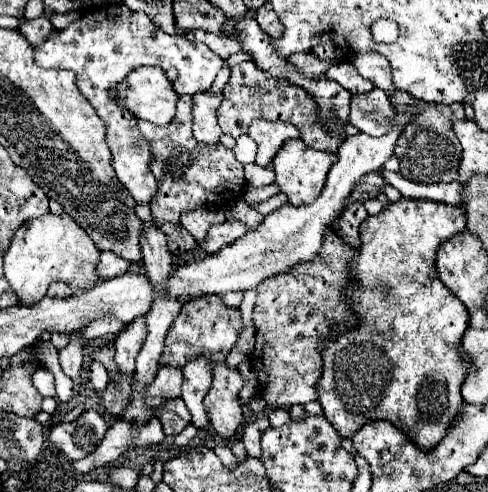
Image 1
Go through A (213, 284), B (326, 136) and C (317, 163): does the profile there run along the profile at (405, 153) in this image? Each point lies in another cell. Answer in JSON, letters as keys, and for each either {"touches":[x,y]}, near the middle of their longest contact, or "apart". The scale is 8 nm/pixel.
{"A":{"touches":[402,129]},"B":"apart","C":"apart"}

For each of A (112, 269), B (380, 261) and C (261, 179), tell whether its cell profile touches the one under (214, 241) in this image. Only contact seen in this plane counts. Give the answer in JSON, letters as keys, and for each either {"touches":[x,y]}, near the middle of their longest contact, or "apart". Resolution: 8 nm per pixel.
{"A":"apart","B":"apart","C":"apart"}

